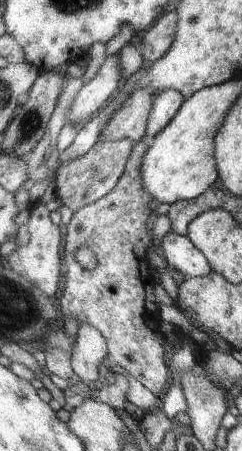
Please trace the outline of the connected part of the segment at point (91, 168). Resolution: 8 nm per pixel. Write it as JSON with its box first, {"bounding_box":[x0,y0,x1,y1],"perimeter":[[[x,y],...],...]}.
{"bounding_box":[52,140,134,212],"perimeter":[[[116,140],[116,142],[96,142],[84,156],[58,166],[56,178],[52,182],[52,196],[56,196],[62,206],[70,208],[72,212],[100,200],[104,194],[108,194],[118,178],[124,172],[126,160],[130,158],[130,152],[134,148],[132,140]]]}

